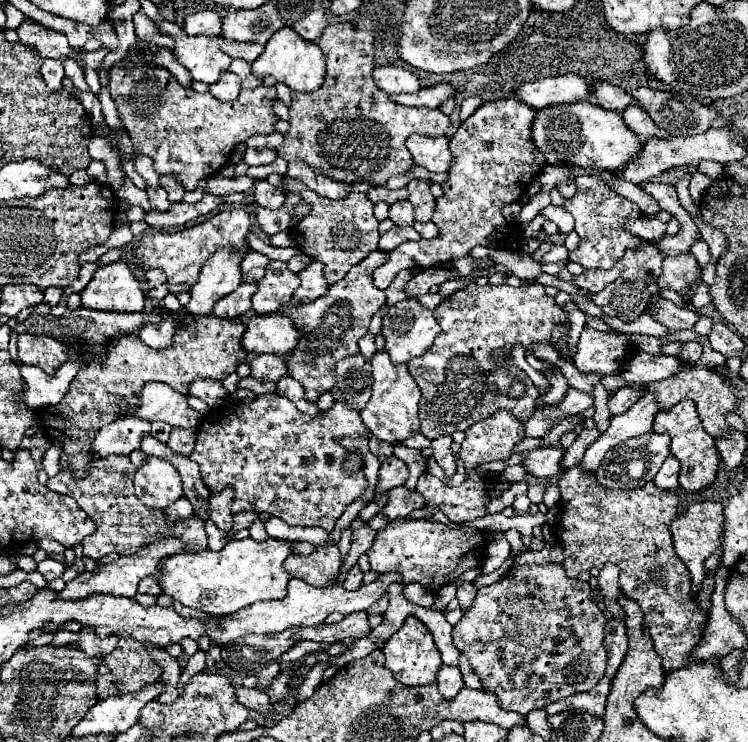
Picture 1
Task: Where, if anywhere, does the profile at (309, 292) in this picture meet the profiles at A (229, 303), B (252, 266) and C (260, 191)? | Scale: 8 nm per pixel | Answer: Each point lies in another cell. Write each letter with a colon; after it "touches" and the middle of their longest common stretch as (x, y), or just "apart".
A: apart
B: apart
C: apart

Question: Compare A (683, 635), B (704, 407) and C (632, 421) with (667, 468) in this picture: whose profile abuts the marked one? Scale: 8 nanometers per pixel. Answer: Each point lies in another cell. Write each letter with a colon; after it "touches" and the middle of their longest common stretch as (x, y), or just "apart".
A: touches (661, 488)
B: apart
C: apart

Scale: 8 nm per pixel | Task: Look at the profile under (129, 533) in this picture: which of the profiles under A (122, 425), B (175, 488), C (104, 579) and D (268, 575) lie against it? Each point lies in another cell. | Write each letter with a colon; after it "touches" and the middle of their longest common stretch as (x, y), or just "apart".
A: touches (111, 454)
B: touches (138, 497)
C: touches (156, 541)
D: touches (196, 551)

